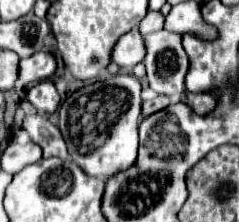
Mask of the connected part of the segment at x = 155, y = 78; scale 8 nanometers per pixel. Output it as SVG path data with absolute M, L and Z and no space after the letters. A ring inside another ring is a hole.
M164 28L164 30L158 30L158 32L146 34L144 42L146 42L146 50L148 50L144 64L146 64L146 70L148 70L150 88L156 90L158 94L178 98L184 92L184 76L188 72L188 54L182 48L182 36Z

